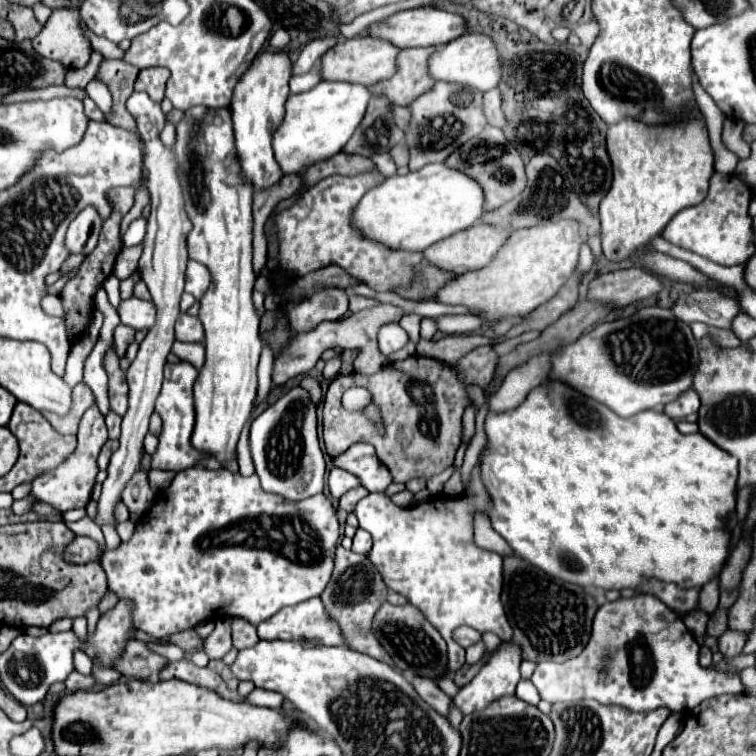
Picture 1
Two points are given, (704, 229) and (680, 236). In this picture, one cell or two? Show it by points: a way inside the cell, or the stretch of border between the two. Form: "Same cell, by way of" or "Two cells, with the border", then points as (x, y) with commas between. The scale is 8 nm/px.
Same cell, by way of (691, 229)

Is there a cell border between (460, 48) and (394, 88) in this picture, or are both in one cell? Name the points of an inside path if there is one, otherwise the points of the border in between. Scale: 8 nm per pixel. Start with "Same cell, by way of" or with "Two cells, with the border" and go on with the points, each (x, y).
Two cells, with the border (434, 48), (433, 54), (429, 55), (428, 60), (429, 77), (432, 77), (434, 78), (434, 80), (437, 81)

